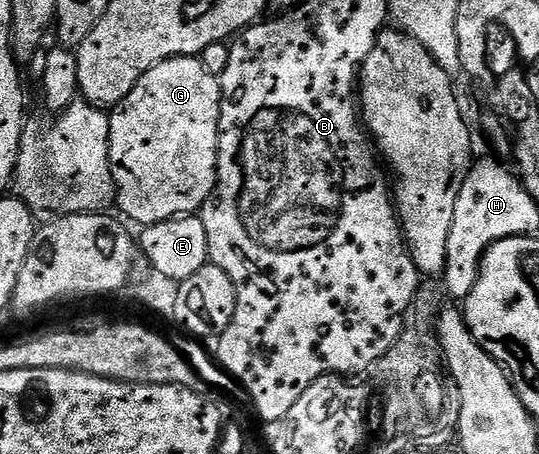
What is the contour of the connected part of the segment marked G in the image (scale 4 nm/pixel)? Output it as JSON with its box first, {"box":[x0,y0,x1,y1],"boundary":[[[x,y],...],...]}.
{"box":[109,56,221,226],"boundary":[[[173,56],[170,60],[164,60],[149,68],[143,78],[123,98],[123,102],[112,109],[109,116],[109,165],[113,181],[117,187],[116,207],[121,207],[120,215],[126,221],[134,220],[137,226],[158,224],[164,220],[174,220],[177,216],[188,216],[200,213],[201,208],[207,202],[207,198],[213,193],[213,187],[217,184],[217,135],[219,134],[219,118],[221,117],[221,82],[203,66],[203,62],[196,56]]]}

